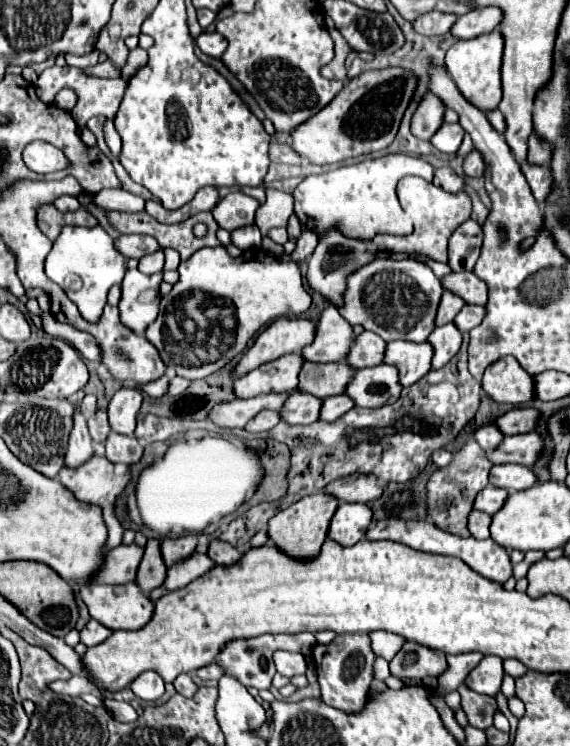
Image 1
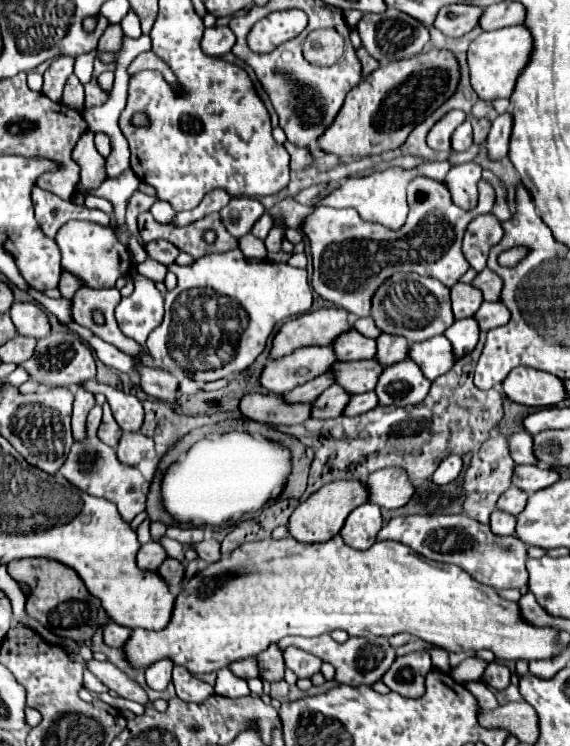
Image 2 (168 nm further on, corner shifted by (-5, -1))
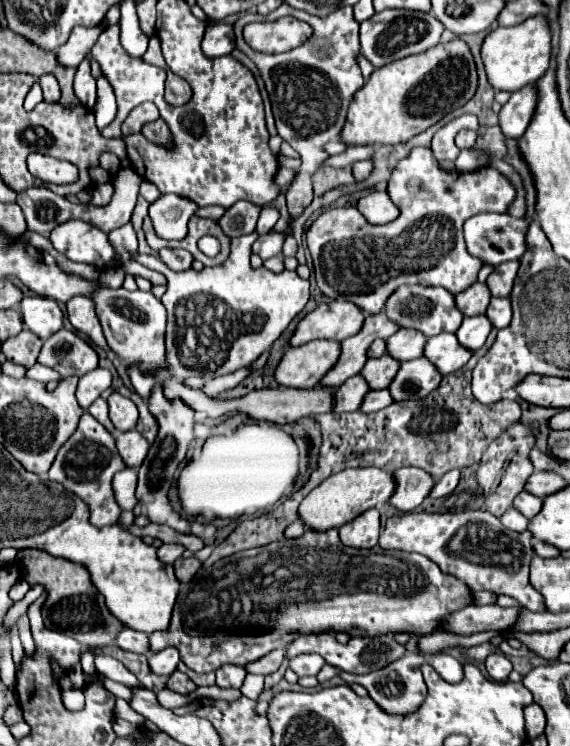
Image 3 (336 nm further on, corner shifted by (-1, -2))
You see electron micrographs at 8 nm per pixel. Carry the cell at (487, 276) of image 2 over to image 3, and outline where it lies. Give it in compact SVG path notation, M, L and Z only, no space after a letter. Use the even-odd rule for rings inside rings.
M506 261L498 265L486 279L486 285L492 297L508 297L514 285L514 277L518 271L518 261Z

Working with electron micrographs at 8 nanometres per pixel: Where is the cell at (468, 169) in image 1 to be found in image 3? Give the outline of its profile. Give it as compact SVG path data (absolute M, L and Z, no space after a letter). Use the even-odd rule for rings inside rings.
M526 85L520 91L512 93L510 101L500 109L500 129L506 139L518 139L524 135L532 113L536 109L536 89L534 85Z

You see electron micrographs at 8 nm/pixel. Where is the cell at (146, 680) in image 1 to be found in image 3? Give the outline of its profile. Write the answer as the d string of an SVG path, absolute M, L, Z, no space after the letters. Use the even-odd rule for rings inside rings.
M166 647L160 653L154 653L148 657L148 665L150 665L152 673L156 673L156 675L170 675L176 669L178 661L180 661L178 649L174 649L174 647Z

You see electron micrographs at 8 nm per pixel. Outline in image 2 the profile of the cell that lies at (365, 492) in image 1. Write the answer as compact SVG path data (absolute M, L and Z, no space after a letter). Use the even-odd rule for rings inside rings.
M402 468L378 470L368 476L366 484L368 488L372 488L370 502L388 510L406 506L416 492L408 472Z

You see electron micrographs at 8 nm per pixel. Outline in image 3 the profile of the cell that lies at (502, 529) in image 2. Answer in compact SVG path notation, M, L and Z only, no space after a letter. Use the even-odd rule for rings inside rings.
M508 509L508 513L504 513L500 517L500 523L506 527L506 529L512 529L512 531L524 531L526 525L528 525L528 519L516 511L516 509Z

